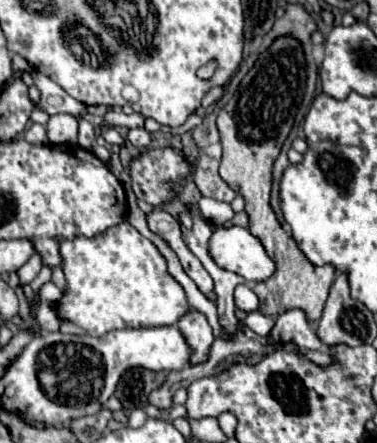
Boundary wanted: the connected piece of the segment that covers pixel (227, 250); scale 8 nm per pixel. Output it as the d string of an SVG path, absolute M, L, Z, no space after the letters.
M215 228L209 238L209 254L217 266L243 276L247 282L267 280L275 272L275 262L247 228Z

